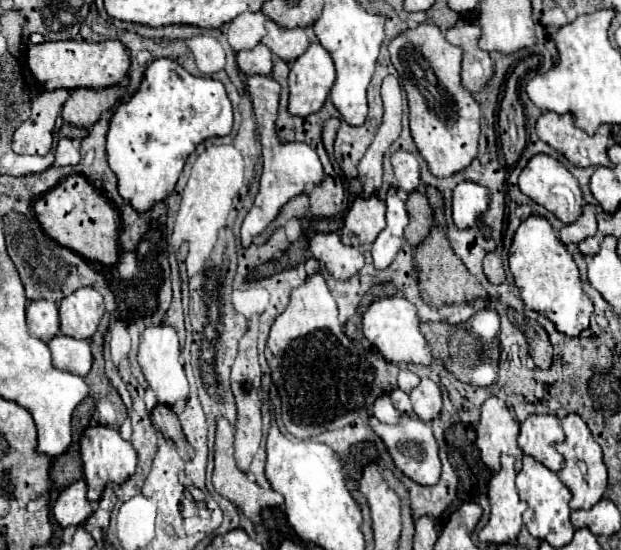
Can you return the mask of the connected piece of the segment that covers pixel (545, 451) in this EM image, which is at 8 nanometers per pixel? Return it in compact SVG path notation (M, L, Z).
M529 416L521 424L519 446L523 454L533 456L553 472L563 468L563 456L555 450L555 444L561 444L563 440L565 436L557 416Z

